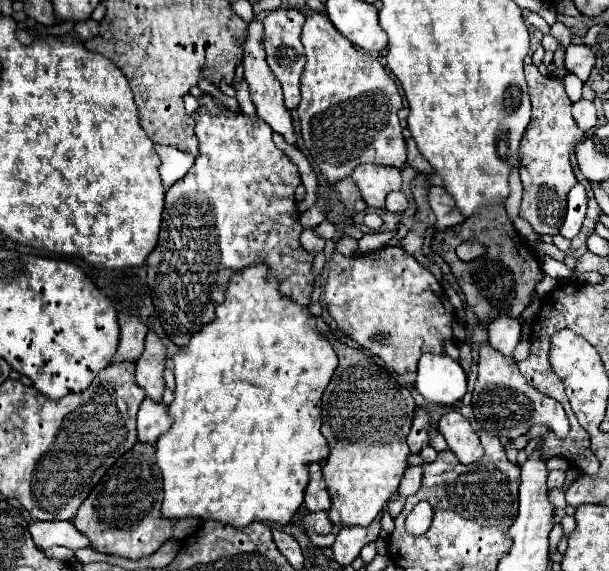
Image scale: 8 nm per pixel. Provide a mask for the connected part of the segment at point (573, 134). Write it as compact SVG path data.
M533 64L525 66L525 78L529 86L533 114L519 146L519 168L523 182L521 216L531 224L537 234L555 236L559 234L565 218L567 192L571 186L577 184L569 162L569 150L585 138L585 132L577 126L571 114L571 100L567 98L563 82L559 78L543 78Z

